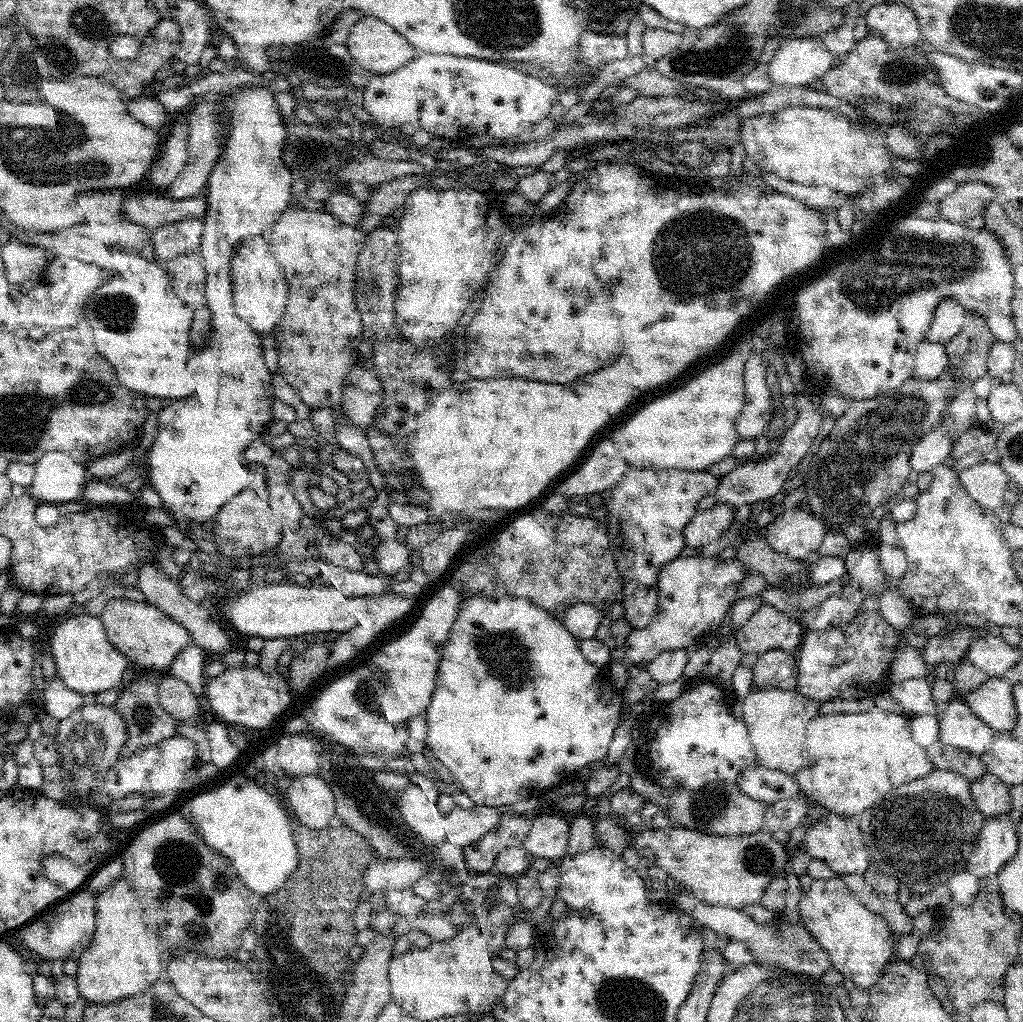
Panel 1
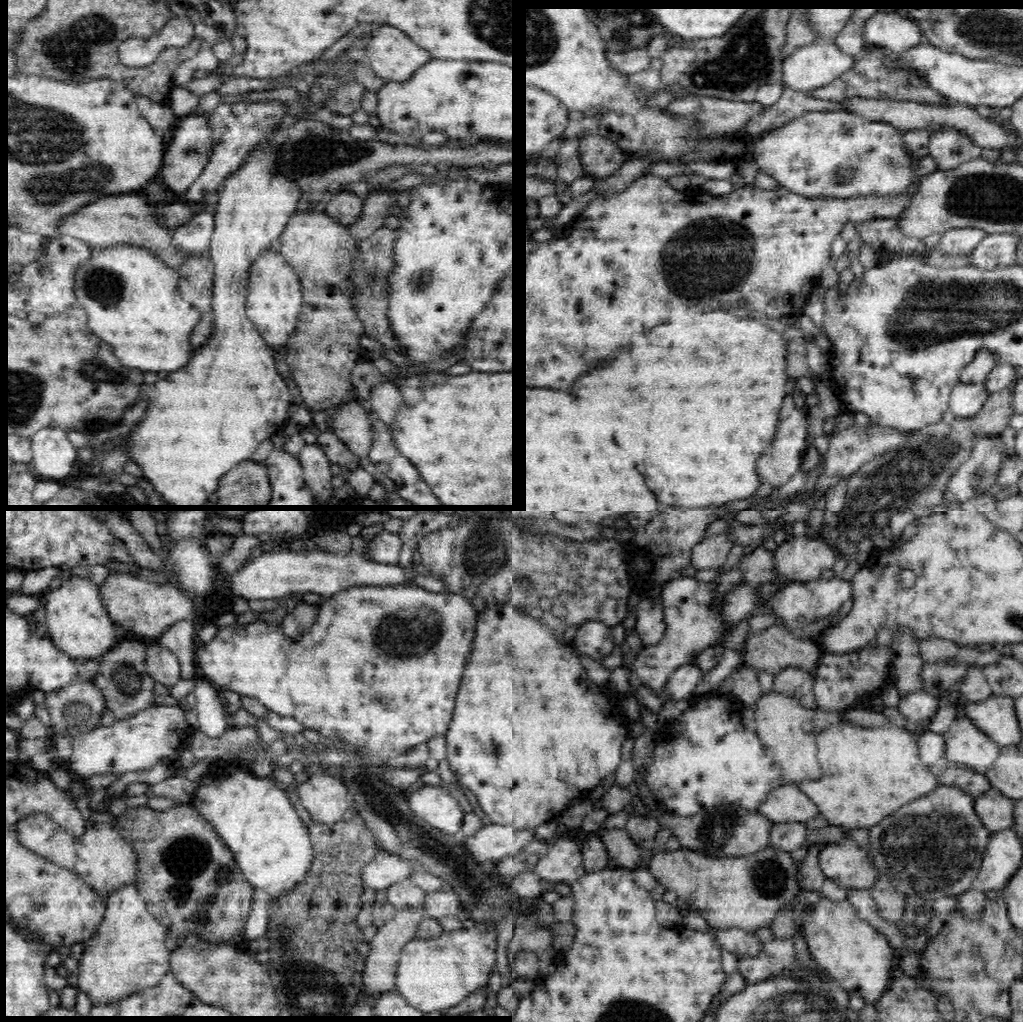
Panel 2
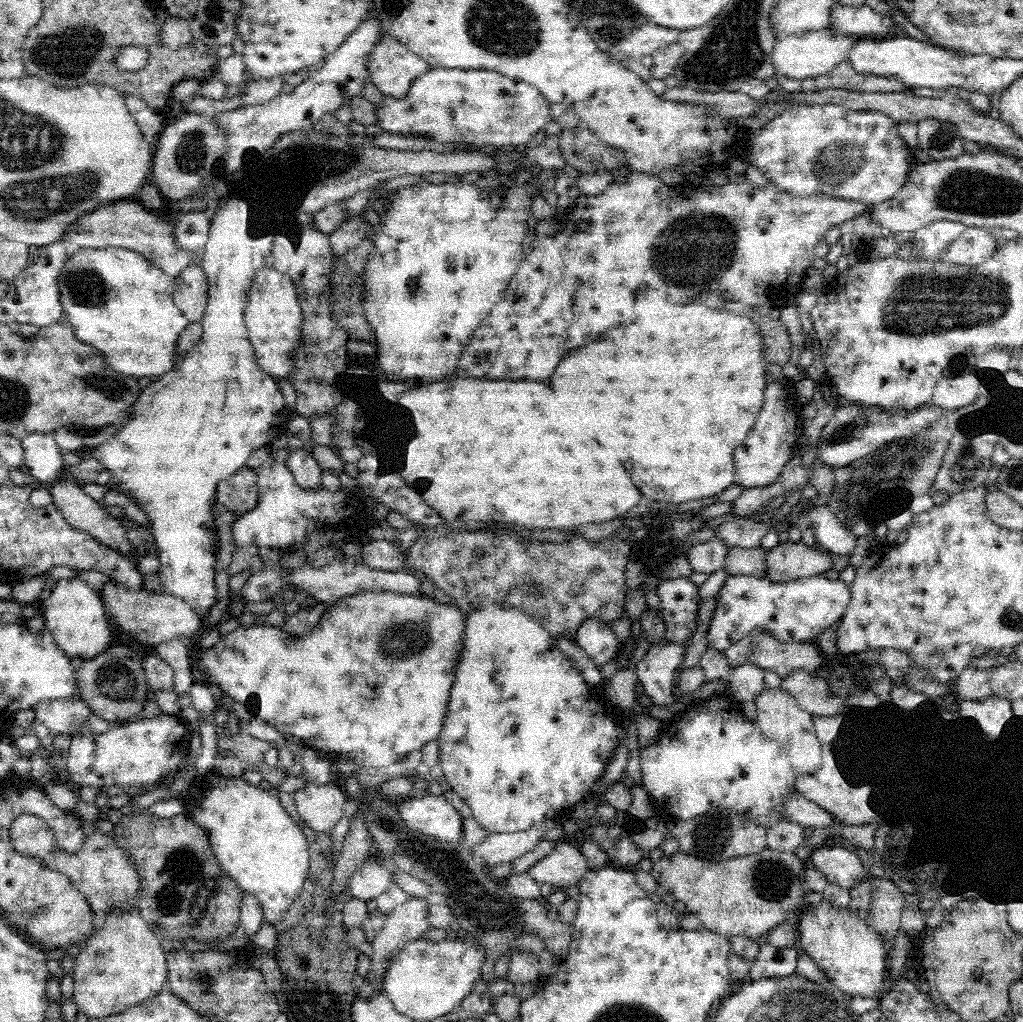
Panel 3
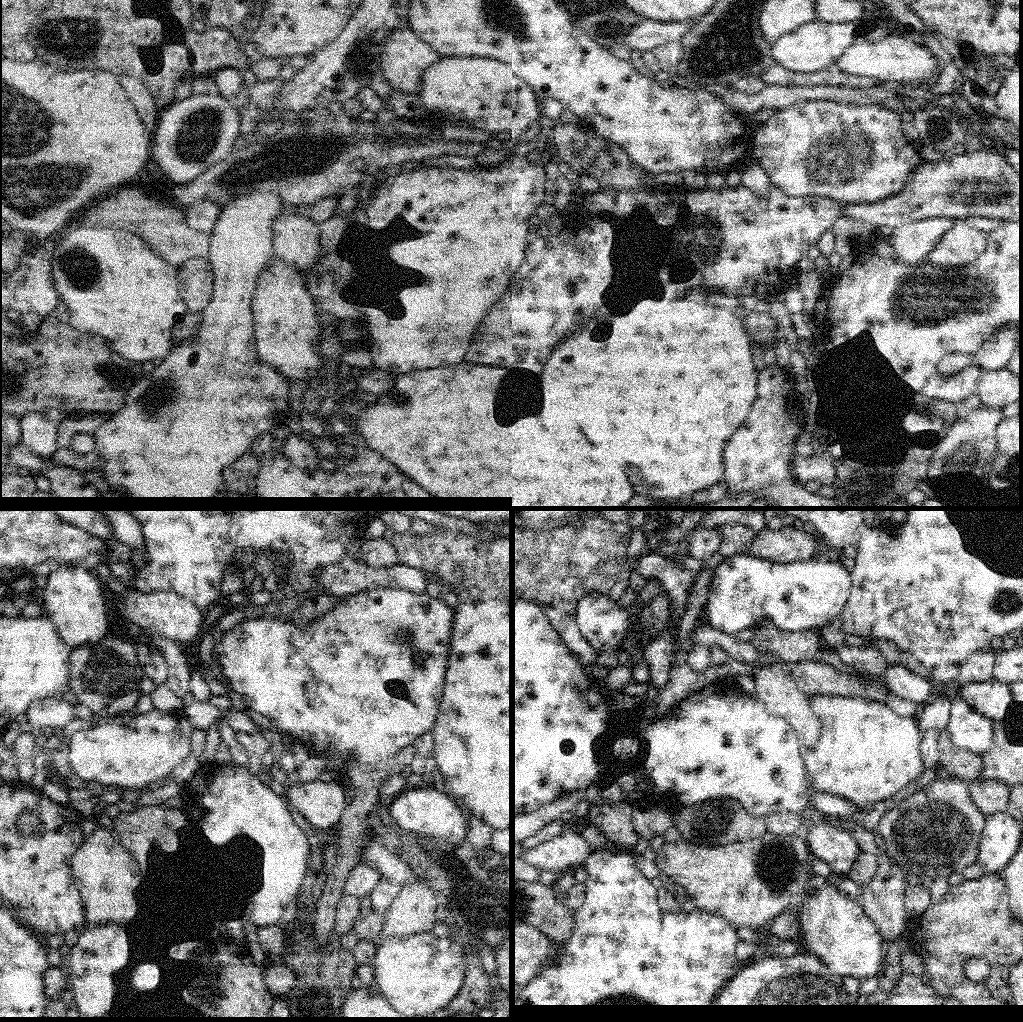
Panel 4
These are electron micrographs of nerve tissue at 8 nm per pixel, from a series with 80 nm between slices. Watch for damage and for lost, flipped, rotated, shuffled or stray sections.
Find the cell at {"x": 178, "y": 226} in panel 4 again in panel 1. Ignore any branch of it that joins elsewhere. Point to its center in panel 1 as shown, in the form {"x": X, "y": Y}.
{"x": 98, "y": 218}

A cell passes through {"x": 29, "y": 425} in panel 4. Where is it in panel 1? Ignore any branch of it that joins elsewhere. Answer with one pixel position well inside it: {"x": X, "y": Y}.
{"x": 57, "y": 477}

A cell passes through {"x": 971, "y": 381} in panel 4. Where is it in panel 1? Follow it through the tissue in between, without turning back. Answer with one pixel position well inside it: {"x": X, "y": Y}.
{"x": 932, "y": 360}

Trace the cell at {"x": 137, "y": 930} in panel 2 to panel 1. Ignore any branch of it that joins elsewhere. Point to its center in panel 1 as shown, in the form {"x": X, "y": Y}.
{"x": 124, "y": 957}

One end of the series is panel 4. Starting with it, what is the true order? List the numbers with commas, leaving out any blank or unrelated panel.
4, 3, 2, 1

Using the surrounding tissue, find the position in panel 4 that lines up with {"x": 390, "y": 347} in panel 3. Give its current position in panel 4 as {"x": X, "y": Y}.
{"x": 392, "y": 332}

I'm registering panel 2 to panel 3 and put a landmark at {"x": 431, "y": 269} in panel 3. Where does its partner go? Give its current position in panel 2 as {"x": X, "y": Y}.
{"x": 439, "y": 263}

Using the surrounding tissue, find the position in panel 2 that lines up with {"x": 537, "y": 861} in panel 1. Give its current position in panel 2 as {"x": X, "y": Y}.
{"x": 551, "y": 884}

